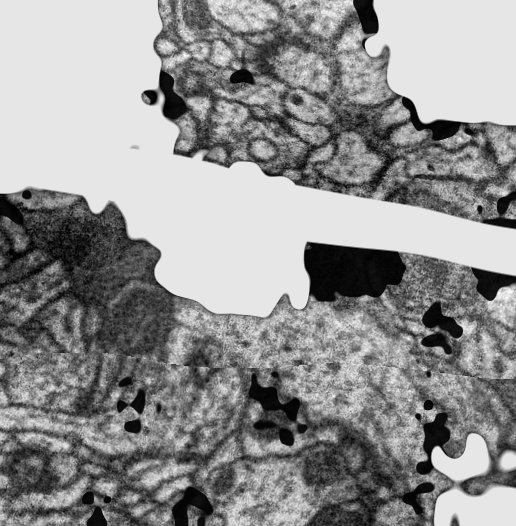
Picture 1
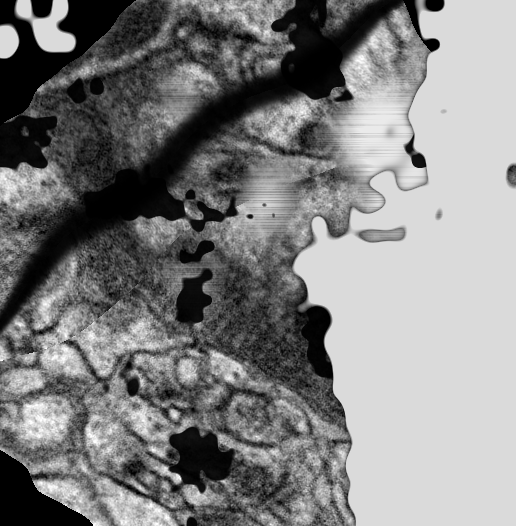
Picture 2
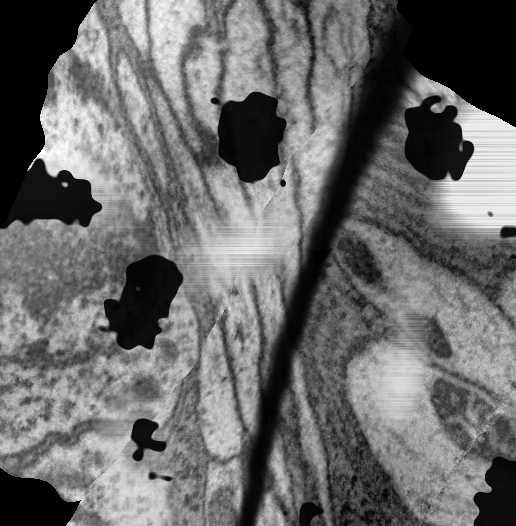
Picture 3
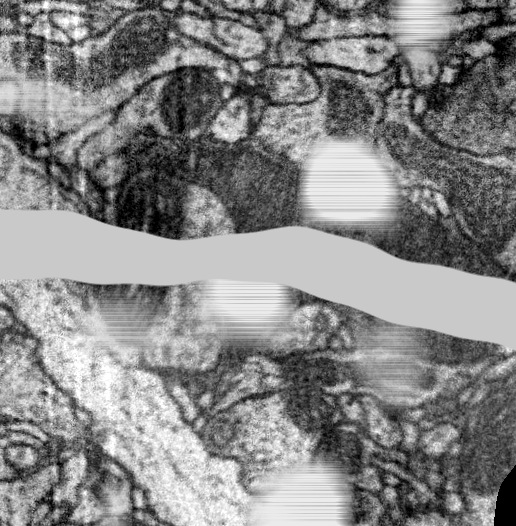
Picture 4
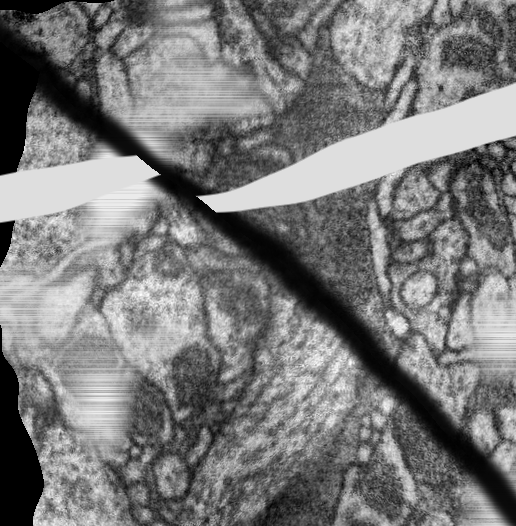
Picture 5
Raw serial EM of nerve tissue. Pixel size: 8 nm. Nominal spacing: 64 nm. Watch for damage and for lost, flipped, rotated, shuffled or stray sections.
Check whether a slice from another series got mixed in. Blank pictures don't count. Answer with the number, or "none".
3

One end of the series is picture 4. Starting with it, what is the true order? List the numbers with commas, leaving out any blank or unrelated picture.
4, 2, 5, 1

